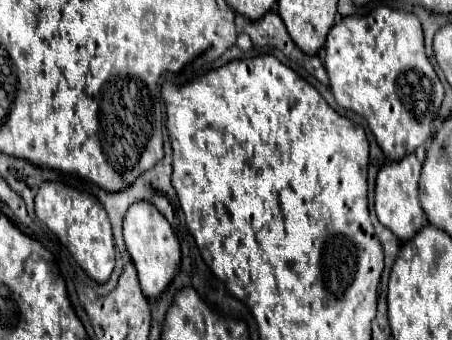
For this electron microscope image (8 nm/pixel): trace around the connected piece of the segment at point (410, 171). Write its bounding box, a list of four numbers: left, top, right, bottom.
[375,153,425,241]

